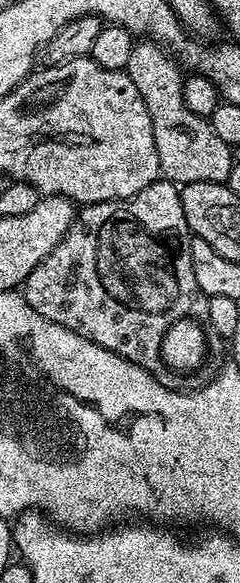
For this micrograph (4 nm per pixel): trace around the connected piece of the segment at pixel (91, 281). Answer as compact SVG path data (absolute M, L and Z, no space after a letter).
M160 180L149 184L149 188L141 188L132 198L122 198L116 202L92 202L84 205L78 211L75 223L65 232L61 244L28 276L21 287L21 293L26 302L31 305L45 320L53 320L53 324L61 324L61 328L69 328L69 332L77 332L77 336L85 336L85 340L93 340L93 344L101 344L101 348L109 348L109 352L117 352L117 356L129 359L133 364L145 368L157 380L157 384L165 384L165 388L174 389L174 381L170 377L169 368L163 367L161 360L161 340L165 340L165 332L173 324L177 324L186 318L192 318L195 322L206 324L209 320L209 304L207 295L201 292L197 284L197 276L193 276L193 260L191 259L191 244L185 212L181 208L180 187L174 182Z

